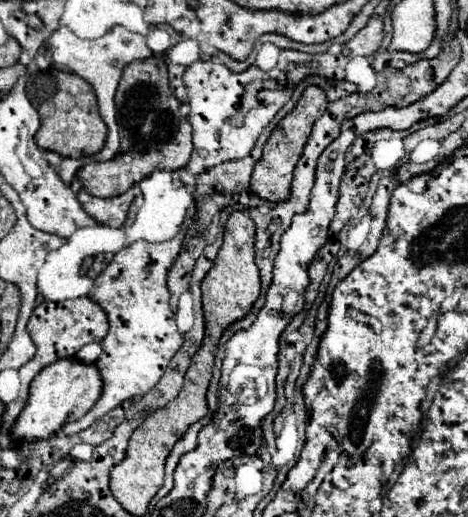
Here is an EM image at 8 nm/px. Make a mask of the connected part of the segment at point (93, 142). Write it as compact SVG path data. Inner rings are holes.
M58 69L38 71L28 77L26 91L40 115L40 129L34 135L40 149L54 151L62 157L88 157L104 147L106 125L98 113L96 95L82 77Z

